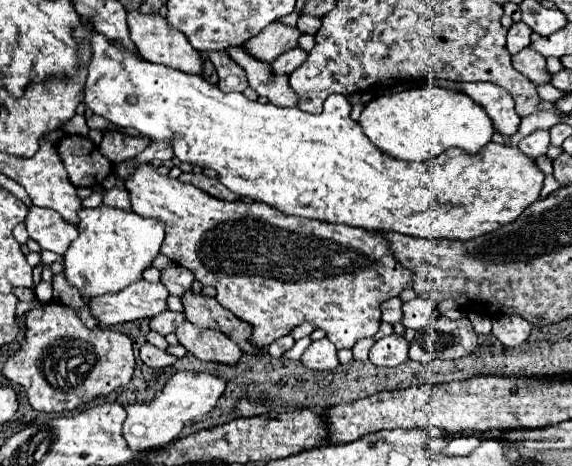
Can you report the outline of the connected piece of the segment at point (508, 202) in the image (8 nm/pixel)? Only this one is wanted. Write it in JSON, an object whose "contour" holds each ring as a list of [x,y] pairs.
{"contour":[[[91,31],[89,35],[89,47],[91,47],[91,59],[87,63],[87,85],[85,85],[85,105],[95,113],[101,115],[105,119],[109,119],[111,123],[119,125],[119,127],[133,127],[137,129],[141,135],[149,137],[151,141],[169,141],[175,157],[183,163],[191,163],[193,167],[201,167],[201,169],[213,169],[217,171],[221,183],[225,187],[229,187],[233,193],[237,193],[239,197],[247,197],[253,201],[261,201],[267,203],[275,209],[279,209],[285,215],[297,215],[297,217],[307,217],[307,219],[319,219],[325,223],[345,223],[345,225],[353,225],[353,227],[361,227],[361,229],[369,229],[369,231],[397,231],[403,235],[411,235],[411,237],[435,237],[435,239],[475,239],[481,235],[487,235],[511,221],[517,219],[519,213],[523,213],[525,207],[529,207],[533,201],[539,199],[541,187],[543,187],[543,173],[535,167],[535,161],[529,159],[525,153],[521,153],[519,149],[511,149],[507,145],[497,145],[497,143],[487,143],[487,147],[483,147],[483,151],[479,155],[463,155],[463,151],[445,151],[443,155],[429,159],[427,163],[403,163],[397,161],[389,155],[385,155],[383,151],[379,151],[369,139],[367,135],[361,131],[361,125],[357,121],[351,119],[351,109],[353,105],[349,103],[349,99],[341,93],[333,93],[327,97],[323,111],[321,113],[307,113],[301,111],[297,107],[277,107],[273,103],[259,103],[259,101],[251,101],[247,99],[243,93],[223,93],[219,89],[219,85],[209,83],[203,77],[197,75],[189,75],[189,73],[181,73],[179,69],[171,69],[167,65],[159,65],[159,63],[151,63],[145,57],[141,57],[137,51],[127,51],[123,49],[119,43],[107,39],[105,35]]]}

